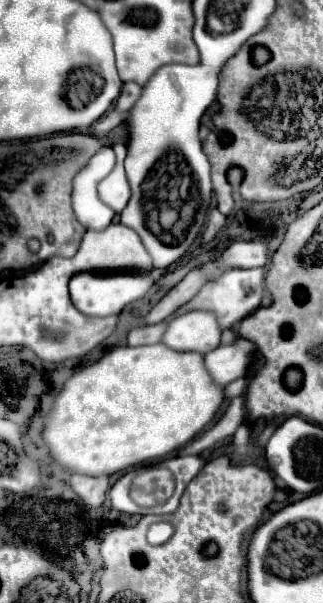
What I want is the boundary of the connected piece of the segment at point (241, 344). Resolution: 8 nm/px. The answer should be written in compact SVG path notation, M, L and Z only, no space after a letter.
M237 339L231 345L221 345L215 351L209 351L205 355L205 367L215 383L219 383L219 387L225 387L231 381L247 375L253 351L253 343L247 339Z

